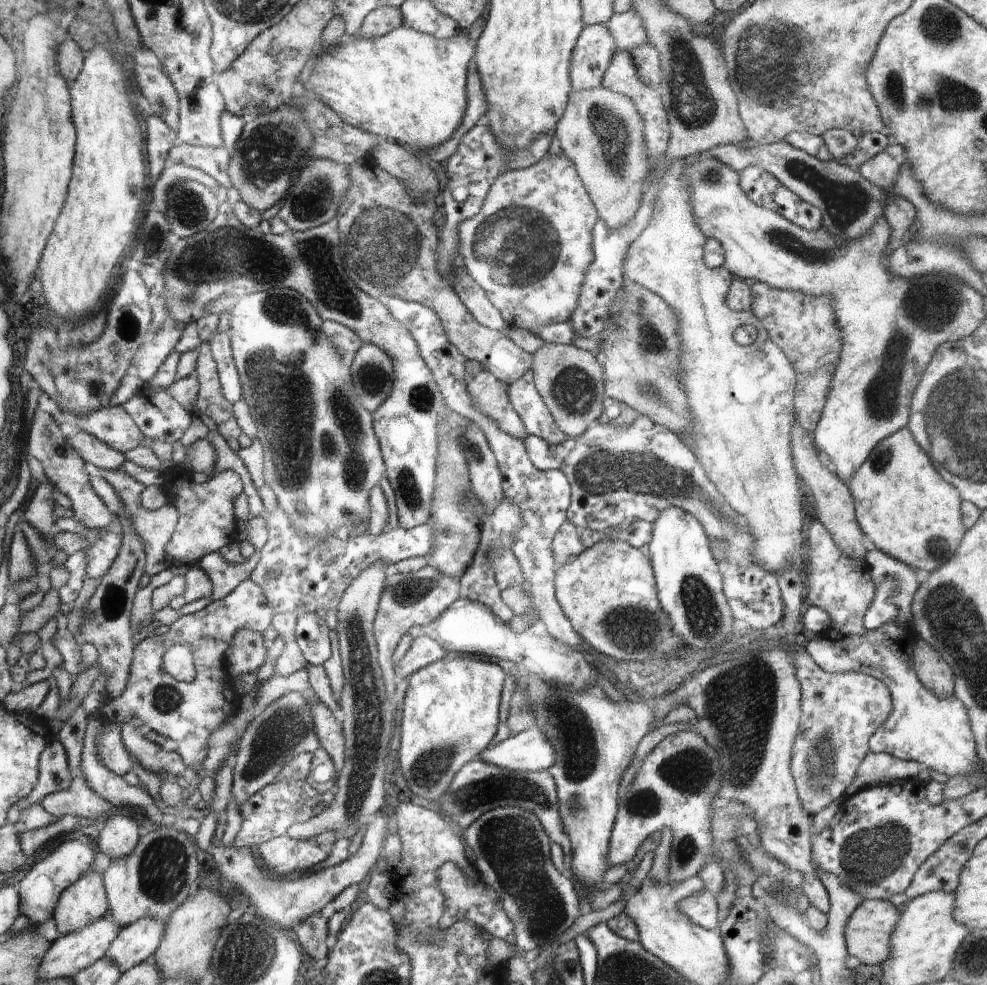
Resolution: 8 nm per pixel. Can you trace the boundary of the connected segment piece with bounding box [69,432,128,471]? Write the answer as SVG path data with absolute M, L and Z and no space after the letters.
M80 432L69 440L86 462L92 462L92 464L100 466L100 469L125 471L128 462L127 453L114 450L100 438L96 438L88 432Z

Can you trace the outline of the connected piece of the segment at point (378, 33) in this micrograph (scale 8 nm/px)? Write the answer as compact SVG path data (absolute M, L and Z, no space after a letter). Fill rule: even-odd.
M378 7L364 19L363 26L357 35L368 39L376 39L396 30L403 24L403 16L400 9L392 7Z

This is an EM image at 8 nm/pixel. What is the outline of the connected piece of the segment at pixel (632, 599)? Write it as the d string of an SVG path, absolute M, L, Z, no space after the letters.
M620 539L600 540L587 548L582 554L575 556L555 571L555 597L562 607L563 613L580 634L590 650L597 650L614 660L649 661L660 648L664 648L664 640L668 636L677 638L672 632L670 617L664 612L656 594L656 582L651 562L638 550Z

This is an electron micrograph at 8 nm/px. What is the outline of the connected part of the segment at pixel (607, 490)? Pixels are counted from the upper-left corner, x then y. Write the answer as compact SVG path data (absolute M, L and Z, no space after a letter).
M640 415L629 427L619 427L612 423L602 424L596 420L590 424L583 436L570 438L557 445L548 444L534 435L528 435L524 442L537 469L540 471L558 469L567 475L571 483L571 506L567 511L567 520L576 528L592 528L601 534L610 535L619 528L627 529L636 520L646 520L650 524L666 509L681 508L700 521L710 541L720 540L727 545L727 562L720 563L720 569L723 592L735 618L742 620L745 628L750 630L770 628L782 618L786 604L782 604L783 598L780 598L779 572L770 572L755 562L753 528L744 515L737 513L728 504L716 485L708 478L697 456L677 434L666 427L654 424L647 416Z

